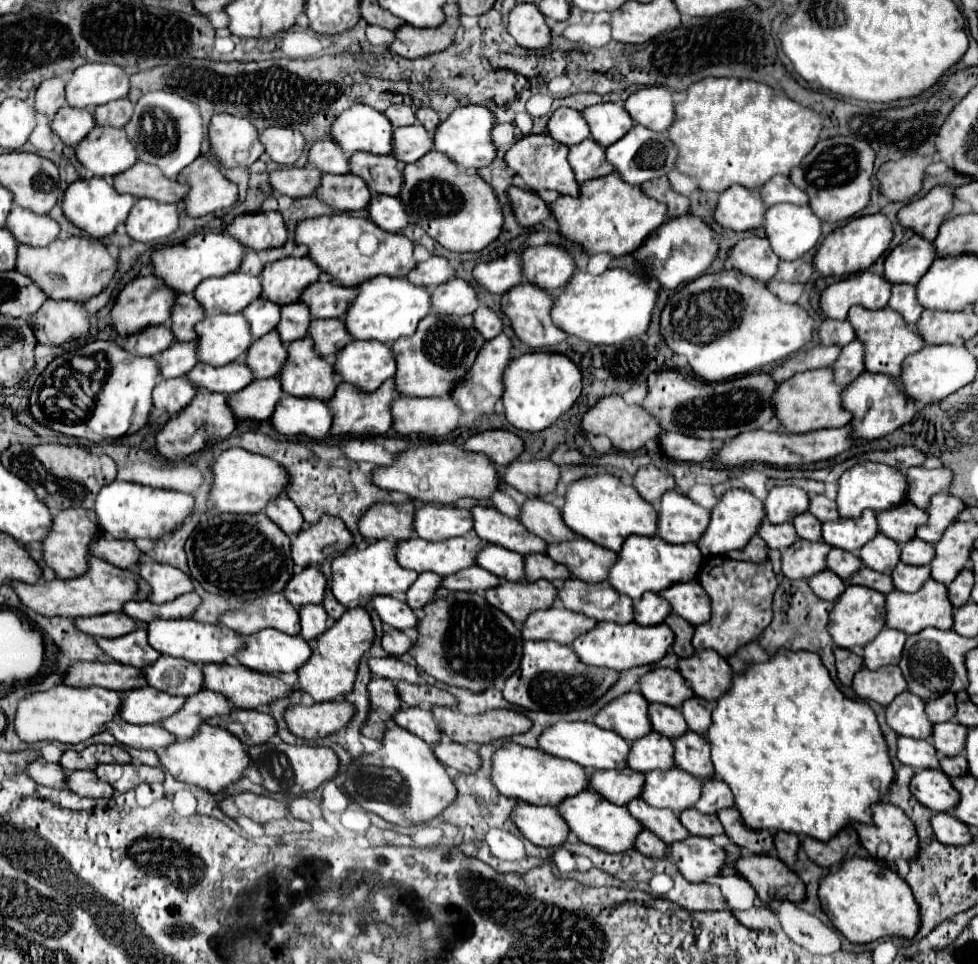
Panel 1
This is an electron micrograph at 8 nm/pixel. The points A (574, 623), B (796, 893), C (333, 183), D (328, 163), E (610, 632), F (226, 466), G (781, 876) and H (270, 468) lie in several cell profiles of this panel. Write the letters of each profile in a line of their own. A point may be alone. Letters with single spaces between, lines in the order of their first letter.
A
B G
C
D
E
F H

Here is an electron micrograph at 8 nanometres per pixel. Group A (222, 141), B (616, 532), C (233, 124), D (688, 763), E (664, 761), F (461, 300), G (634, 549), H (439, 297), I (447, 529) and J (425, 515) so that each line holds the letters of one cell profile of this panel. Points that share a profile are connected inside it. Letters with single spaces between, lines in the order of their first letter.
A C
B
D
E
F H
G
I J

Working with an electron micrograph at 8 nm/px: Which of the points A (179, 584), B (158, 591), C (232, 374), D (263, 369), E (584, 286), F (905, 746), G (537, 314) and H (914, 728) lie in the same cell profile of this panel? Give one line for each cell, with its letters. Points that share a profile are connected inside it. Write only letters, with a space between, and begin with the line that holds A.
A B
C
D
E
F
G
H

